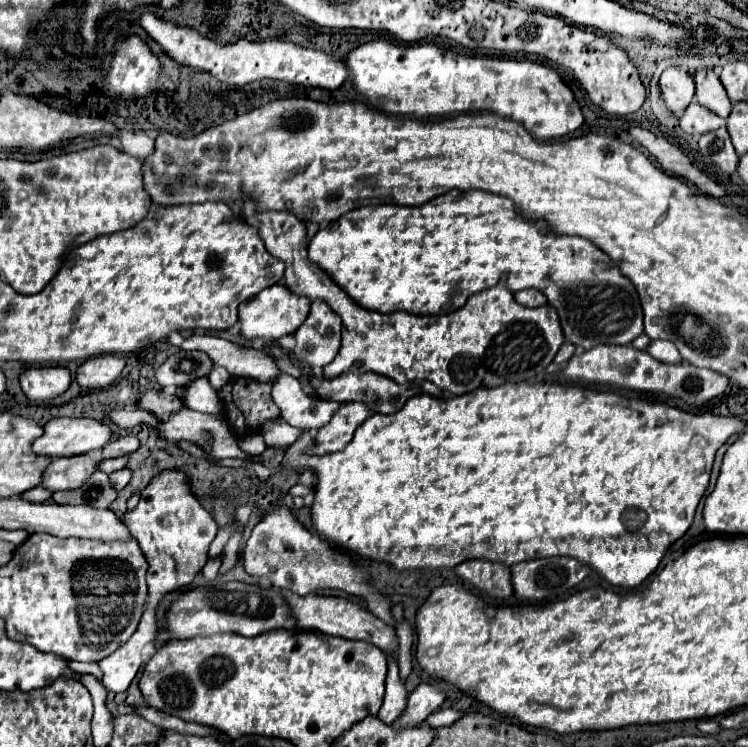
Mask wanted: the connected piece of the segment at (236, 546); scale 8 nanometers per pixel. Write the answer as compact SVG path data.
M237 531L231 535L227 545L223 547L223 565L221 565L219 573L225 573L227 569L231 569L237 563L241 549L243 549L243 535L241 535L241 531Z

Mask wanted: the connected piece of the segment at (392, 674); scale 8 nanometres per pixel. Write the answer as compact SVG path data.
M387 653L387 659L389 659L389 673L387 673L385 699L383 699L383 705L381 705L381 709L379 709L377 715L383 715L385 723L391 725L393 719L397 719L397 715L401 715L401 711L405 709L407 689L399 681L399 667L397 667L395 655L393 653Z

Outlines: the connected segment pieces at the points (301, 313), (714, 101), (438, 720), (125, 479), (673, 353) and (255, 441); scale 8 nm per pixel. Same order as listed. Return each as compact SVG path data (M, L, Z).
M271 285L263 289L259 295L255 295L249 301L243 301L239 305L239 325L241 325L241 335L245 339L267 339L267 341L277 341L283 335L295 333L297 327L307 319L309 315L309 305L311 301L307 297L293 295L285 285Z
M699 69L695 73L695 85L697 85L697 103L707 107L709 111L717 113L719 117L729 117L731 101L713 69Z
M441 709L441 711L437 711L437 713L433 713L429 719L427 719L427 723L431 725L431 727L441 727L441 725L449 725L449 723L453 723L457 717L461 717L463 713L461 711L455 711L455 709Z
M121 469L121 471L113 471L113 473L109 475L109 479L111 479L111 485L119 491L119 489L123 489L123 487L129 483L131 475L129 475L129 469Z
M651 341L651 345L647 347L647 353L661 363L681 363L683 361L677 347L673 347L673 343L669 341Z
M261 433L243 435L243 437L237 439L237 445L249 455L261 455L265 451L265 441L261 439Z

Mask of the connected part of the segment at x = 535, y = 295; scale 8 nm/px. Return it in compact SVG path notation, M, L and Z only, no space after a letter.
M521 289L519 293L515 293L515 299L523 307L541 307L547 303L547 297L537 289Z

